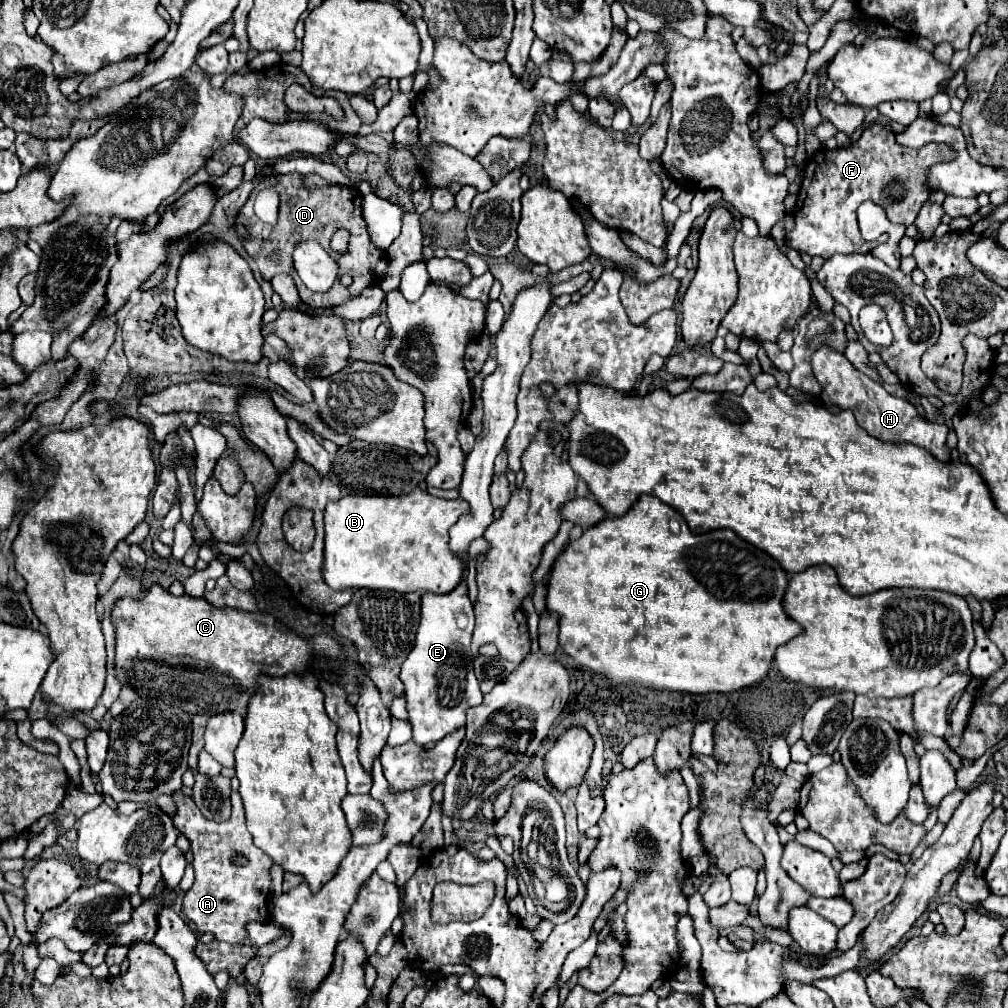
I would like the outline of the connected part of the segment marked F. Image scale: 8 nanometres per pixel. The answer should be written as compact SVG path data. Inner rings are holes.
M873 123L869 129L863 131L861 139L851 143L849 147L843 149L819 149L805 165L803 171L803 185L799 191L799 205L795 207L795 225L793 229L785 235L785 243L795 249L795 251L805 251L811 257L823 257L829 259L835 253L869 253L869 243L863 241L859 227L857 227L857 207L871 199L873 203L881 205L887 213L887 219L891 223L901 223L901 225L913 225L921 205L929 199L929 189L927 189L927 171L935 163L943 163L953 159L955 151L945 145L929 143L921 149L907 149L901 147L895 141L895 135L881 125ZM887 193L903 193L901 199L891 199Z

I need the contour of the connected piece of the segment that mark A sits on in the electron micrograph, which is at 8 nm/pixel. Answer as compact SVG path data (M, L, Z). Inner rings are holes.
M181 791L173 793L173 801L177 805L177 815L173 823L179 833L183 833L191 841L191 851L195 855L193 869L195 869L195 883L183 897L181 915L185 921L193 923L197 933L213 931L215 939L241 945L247 937L245 923L259 921L263 923L269 917L269 899L271 899L271 875L269 867L273 861L253 845L253 837L245 827L245 813L243 803L237 791L233 791L233 813L231 819L225 823L213 823L201 815L197 805L191 797L183 795ZM235 855L247 859L247 865L235 867L231 861Z

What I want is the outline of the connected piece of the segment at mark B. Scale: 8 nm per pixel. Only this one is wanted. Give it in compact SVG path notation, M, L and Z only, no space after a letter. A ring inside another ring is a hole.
M413 489L409 495L349 495L337 503L329 503L325 511L325 583L333 589L385 589L385 591L423 591L445 595L463 579L465 563L449 549L449 527L461 515L469 513L469 503L461 497L439 499L423 489Z

